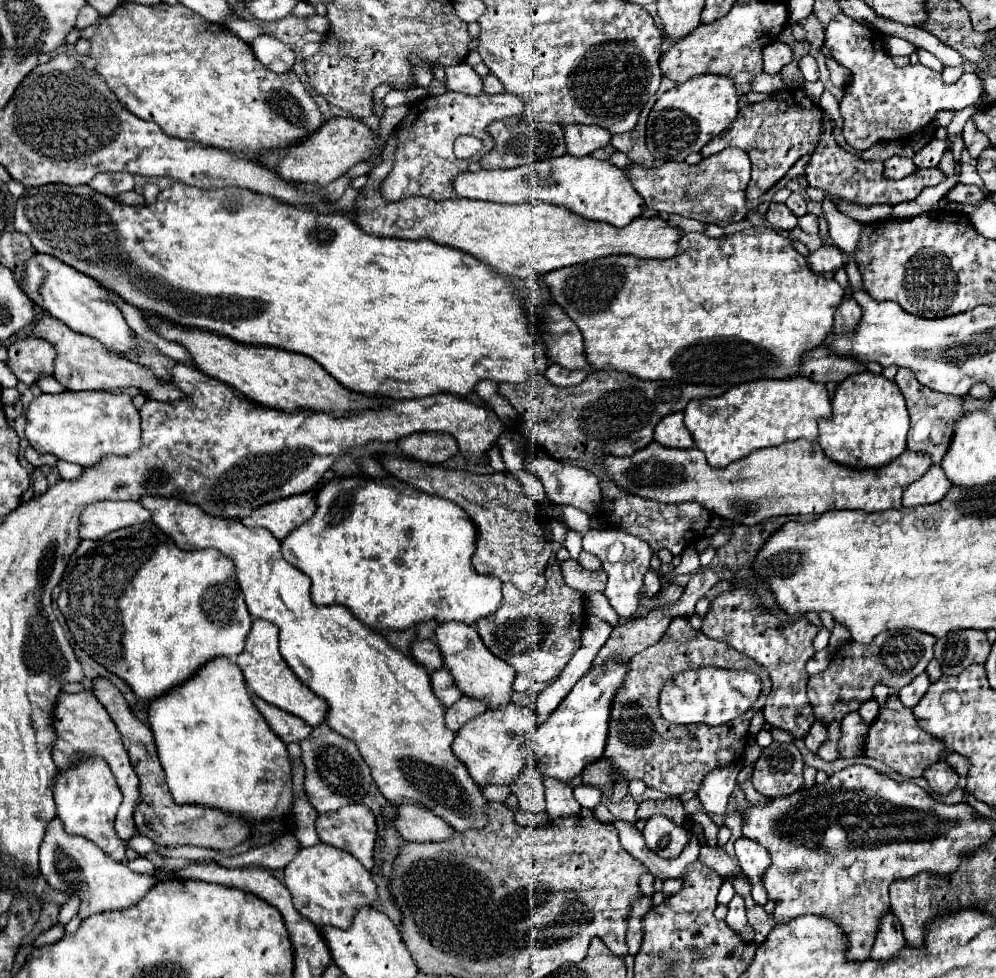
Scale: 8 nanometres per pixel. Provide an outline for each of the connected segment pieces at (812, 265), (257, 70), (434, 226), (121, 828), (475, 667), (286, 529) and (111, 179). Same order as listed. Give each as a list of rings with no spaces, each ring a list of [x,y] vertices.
[[[821,246],[815,252],[807,254],[807,266],[815,274],[827,274],[827,272],[837,272],[843,266],[841,252],[835,246]]]
[[[121,2],[117,10],[99,24],[89,56],[97,60],[95,70],[105,76],[105,82],[129,112],[159,124],[159,128],[173,138],[199,140],[221,150],[253,156],[263,150],[281,150],[299,144],[299,140],[309,138],[325,122],[315,98],[295,72],[275,74],[263,68],[247,42],[233,36],[225,26],[221,26],[219,38],[219,24],[207,24],[205,18],[183,4],[169,6],[161,2],[143,6]]]
[[[397,128],[387,138],[387,144],[381,154],[381,164],[375,166],[369,174],[365,196],[359,196],[357,200],[355,222],[367,234],[401,240],[427,238],[437,244],[471,254],[477,260],[495,268],[497,272],[515,278],[529,278],[533,274],[543,276],[565,266],[581,264],[611,254],[631,254],[639,258],[671,258],[679,254],[681,234],[663,218],[639,216],[629,226],[615,228],[605,222],[593,222],[575,216],[565,206],[555,206],[541,200],[527,204],[495,204],[467,198],[455,198],[445,202],[435,202],[429,198],[387,202],[379,194],[379,184],[393,166],[395,146]]]
[[[87,690],[83,692],[77,692],[77,694],[67,694],[67,692],[61,692],[59,698],[57,698],[57,704],[55,704],[55,712],[53,712],[53,730],[57,734],[57,740],[53,742],[53,748],[51,748],[51,756],[55,760],[57,766],[71,766],[71,762],[79,756],[79,754],[95,754],[95,756],[101,756],[105,758],[105,762],[109,764],[113,776],[117,778],[117,784],[123,792],[123,804],[119,808],[119,814],[117,814],[117,822],[115,822],[115,828],[117,828],[117,834],[123,838],[123,840],[129,840],[133,836],[133,830],[135,830],[135,822],[133,822],[133,808],[135,808],[135,800],[139,798],[137,794],[137,776],[129,764],[129,756],[127,756],[127,750],[123,748],[123,742],[119,738],[119,732],[115,728],[115,724],[111,722],[111,718],[107,716],[107,710],[103,710],[103,706],[99,704],[99,700],[95,700],[95,696]]]
[[[451,620],[441,622],[435,628],[435,638],[437,638],[439,652],[443,656],[443,664],[445,664],[445,668],[451,670],[451,674],[463,694],[473,696],[473,698],[487,698],[489,708],[499,708],[499,706],[511,702],[511,694],[513,694],[511,684],[515,678],[515,670],[505,660],[499,660],[497,656],[493,656],[489,652],[489,648],[483,644],[483,640],[477,634],[477,628],[473,624],[451,622]]]
[[[313,494],[289,496],[287,500],[277,500],[275,504],[257,508],[251,516],[247,516],[247,520],[243,520],[243,526],[263,526],[273,536],[277,536],[277,540],[285,540],[295,528],[299,528],[315,514],[315,508]]]
[[[113,172],[113,174],[99,174],[89,184],[93,190],[107,194],[107,196],[119,196],[123,192],[133,190],[133,174],[129,172]]]

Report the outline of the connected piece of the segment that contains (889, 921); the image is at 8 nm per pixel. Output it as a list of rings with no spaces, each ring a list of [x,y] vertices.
[[[887,912],[885,916],[881,916],[879,934],[875,936],[871,958],[875,958],[875,960],[889,960],[891,954],[895,954],[901,948],[905,948],[905,944],[907,942],[903,938],[899,920],[891,912]]]

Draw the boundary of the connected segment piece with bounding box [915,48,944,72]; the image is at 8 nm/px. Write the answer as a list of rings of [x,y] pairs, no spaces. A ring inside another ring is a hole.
[[[916,48],[915,53],[918,55],[919,62],[935,71],[941,72],[944,68],[942,62],[930,52],[922,48]]]

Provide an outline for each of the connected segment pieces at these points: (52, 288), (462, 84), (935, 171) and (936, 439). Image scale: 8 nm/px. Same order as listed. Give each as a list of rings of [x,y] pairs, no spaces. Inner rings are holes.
[[[35,254],[25,262],[23,280],[21,280],[23,292],[47,314],[61,320],[71,330],[97,338],[107,350],[123,354],[125,350],[133,348],[131,328],[127,326],[121,310],[111,302],[109,294],[95,284],[89,276],[83,276],[81,272],[75,272],[73,268],[67,268],[61,260],[55,260],[53,256]]]
[[[457,64],[445,68],[445,88],[449,92],[477,96],[483,92],[483,82],[481,76],[469,64]]]
[[[825,118],[825,132],[823,132],[823,138],[819,142],[819,148],[813,152],[811,162],[807,164],[809,186],[821,188],[827,194],[833,194],[833,196],[839,196],[841,200],[857,202],[857,204],[863,204],[863,206],[873,206],[873,204],[895,206],[895,204],[901,204],[901,202],[909,202],[909,200],[915,200],[921,194],[923,188],[937,186],[943,180],[945,180],[945,174],[939,168],[917,170],[917,172],[905,176],[903,180],[885,180],[881,162],[877,162],[877,164],[875,162],[863,162],[855,154],[845,152],[837,146],[827,118]]]
[[[899,368],[897,376],[895,376],[895,382],[897,386],[901,388],[901,392],[905,394],[905,400],[907,400],[907,408],[909,408],[909,416],[911,416],[911,430],[907,434],[907,448],[909,450],[923,450],[931,456],[933,464],[941,464],[947,448],[949,448],[949,442],[951,442],[951,436],[953,436],[953,424],[955,420],[959,420],[961,414],[965,414],[965,408],[963,408],[963,400],[961,396],[951,396],[951,394],[939,394],[935,390],[929,390],[929,388],[923,388],[913,372],[909,368]],[[917,422],[921,422],[921,428],[915,430]]]

